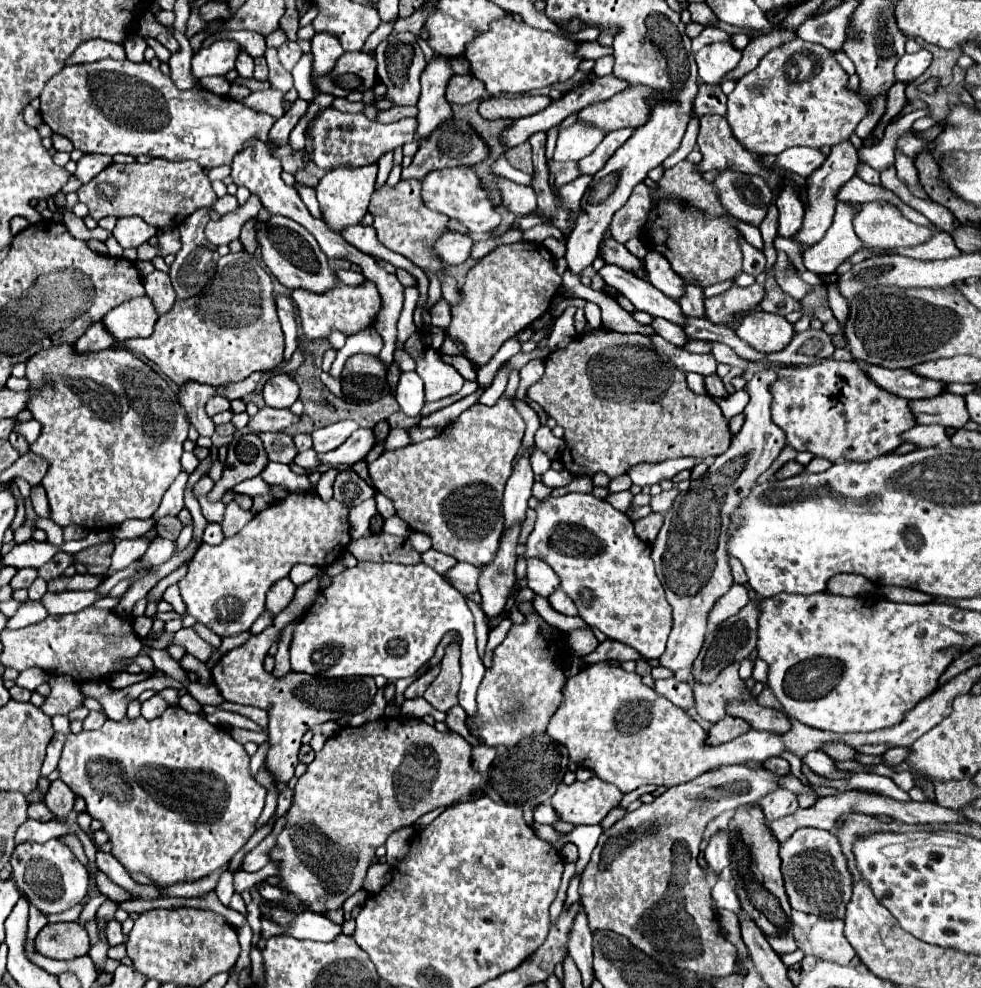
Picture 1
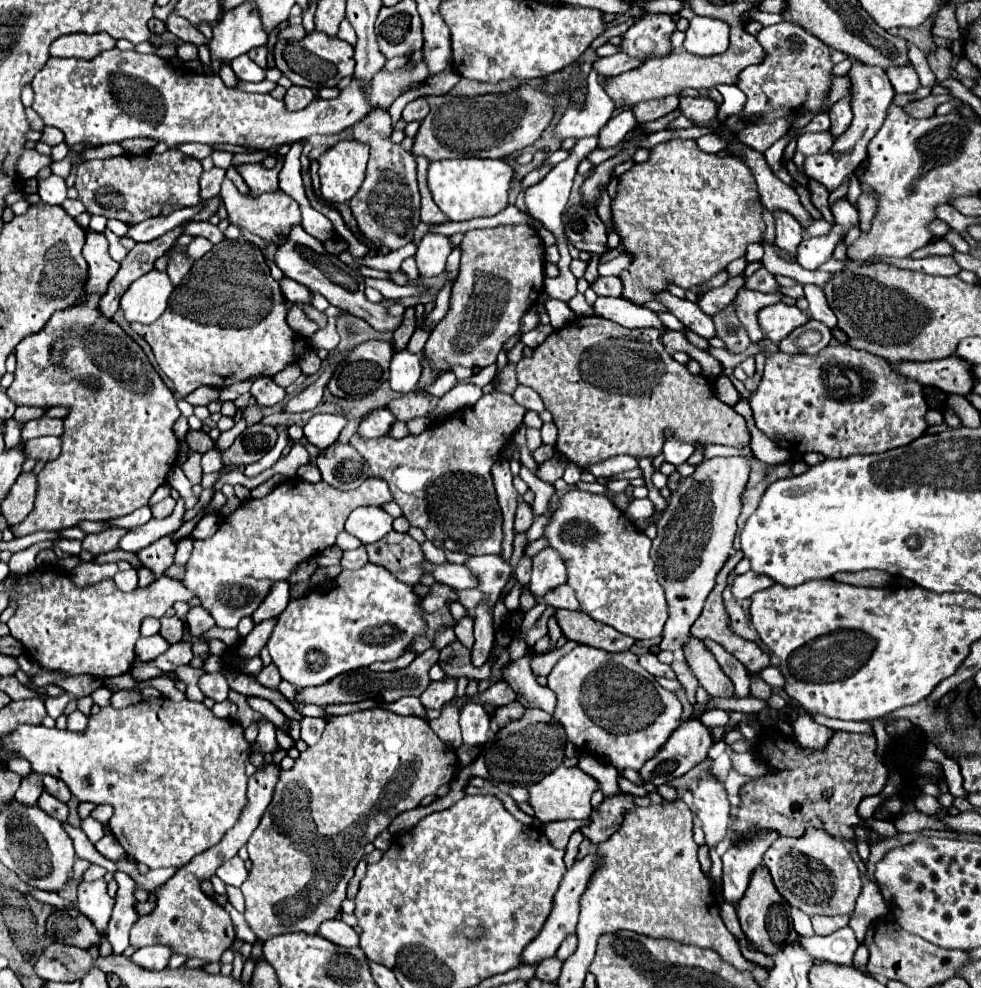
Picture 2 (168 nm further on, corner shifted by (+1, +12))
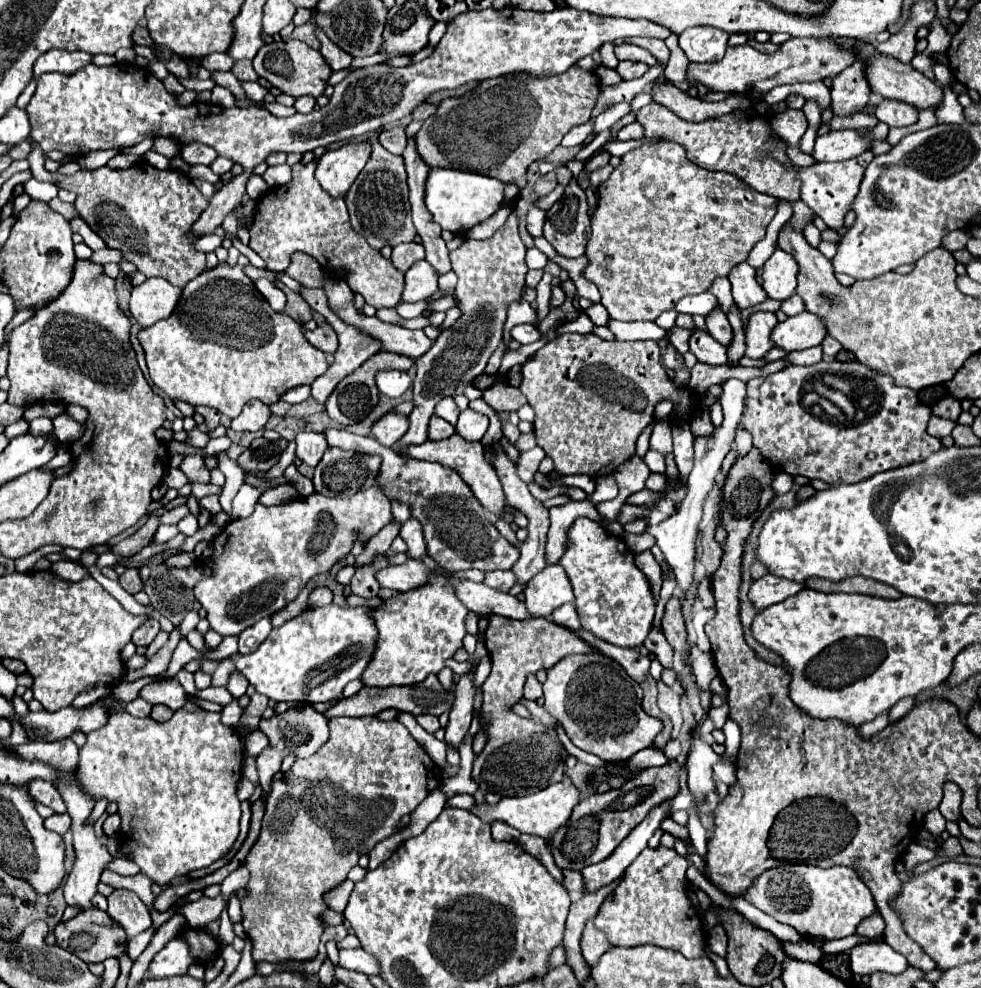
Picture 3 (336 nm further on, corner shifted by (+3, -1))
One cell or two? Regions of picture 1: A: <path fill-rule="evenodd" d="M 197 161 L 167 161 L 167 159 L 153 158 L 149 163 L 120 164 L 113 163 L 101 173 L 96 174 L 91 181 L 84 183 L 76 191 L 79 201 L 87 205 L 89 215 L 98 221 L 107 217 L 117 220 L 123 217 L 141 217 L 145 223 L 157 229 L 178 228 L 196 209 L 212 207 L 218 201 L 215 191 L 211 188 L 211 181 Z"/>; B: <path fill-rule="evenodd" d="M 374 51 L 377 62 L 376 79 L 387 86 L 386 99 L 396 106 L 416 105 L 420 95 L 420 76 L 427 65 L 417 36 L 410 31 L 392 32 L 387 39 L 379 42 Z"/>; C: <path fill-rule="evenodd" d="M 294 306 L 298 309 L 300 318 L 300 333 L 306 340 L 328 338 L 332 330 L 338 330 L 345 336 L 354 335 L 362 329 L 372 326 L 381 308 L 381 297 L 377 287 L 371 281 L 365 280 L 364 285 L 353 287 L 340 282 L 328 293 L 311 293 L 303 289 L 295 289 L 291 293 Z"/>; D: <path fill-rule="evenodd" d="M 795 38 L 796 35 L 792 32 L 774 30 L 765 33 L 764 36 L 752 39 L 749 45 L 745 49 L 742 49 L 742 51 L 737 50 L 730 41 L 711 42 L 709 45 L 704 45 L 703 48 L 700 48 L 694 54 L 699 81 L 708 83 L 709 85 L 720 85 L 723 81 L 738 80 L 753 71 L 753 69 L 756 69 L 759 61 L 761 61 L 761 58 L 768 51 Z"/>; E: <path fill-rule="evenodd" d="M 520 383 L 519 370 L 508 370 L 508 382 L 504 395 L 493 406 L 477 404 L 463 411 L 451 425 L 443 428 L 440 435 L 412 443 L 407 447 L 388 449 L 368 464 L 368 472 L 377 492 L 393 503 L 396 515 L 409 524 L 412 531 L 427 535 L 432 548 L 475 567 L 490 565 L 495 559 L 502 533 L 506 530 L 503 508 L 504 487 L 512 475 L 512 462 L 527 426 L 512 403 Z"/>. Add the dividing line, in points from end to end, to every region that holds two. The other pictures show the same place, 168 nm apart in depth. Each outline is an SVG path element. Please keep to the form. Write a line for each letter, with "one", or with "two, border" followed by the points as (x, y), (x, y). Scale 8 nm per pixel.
A: one
B: one
C: one
D: two, border (742, 51), (738, 62), (720, 79), (721, 81)
E: one

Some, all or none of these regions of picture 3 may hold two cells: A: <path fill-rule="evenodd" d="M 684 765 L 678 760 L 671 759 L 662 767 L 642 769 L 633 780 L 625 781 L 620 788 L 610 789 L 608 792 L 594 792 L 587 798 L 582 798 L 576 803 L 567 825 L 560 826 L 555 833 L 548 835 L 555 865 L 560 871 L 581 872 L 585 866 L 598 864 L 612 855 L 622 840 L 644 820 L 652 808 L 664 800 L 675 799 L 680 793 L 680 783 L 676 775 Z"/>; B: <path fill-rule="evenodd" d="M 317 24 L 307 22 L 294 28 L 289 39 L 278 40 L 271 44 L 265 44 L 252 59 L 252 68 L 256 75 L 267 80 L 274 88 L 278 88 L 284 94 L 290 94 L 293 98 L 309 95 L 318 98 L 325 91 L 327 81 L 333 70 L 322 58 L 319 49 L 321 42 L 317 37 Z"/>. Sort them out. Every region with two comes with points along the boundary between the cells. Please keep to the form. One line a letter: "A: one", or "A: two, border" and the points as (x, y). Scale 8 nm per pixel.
A: one
B: two, border (289, 39), (298, 39), (308, 46), (318, 49)

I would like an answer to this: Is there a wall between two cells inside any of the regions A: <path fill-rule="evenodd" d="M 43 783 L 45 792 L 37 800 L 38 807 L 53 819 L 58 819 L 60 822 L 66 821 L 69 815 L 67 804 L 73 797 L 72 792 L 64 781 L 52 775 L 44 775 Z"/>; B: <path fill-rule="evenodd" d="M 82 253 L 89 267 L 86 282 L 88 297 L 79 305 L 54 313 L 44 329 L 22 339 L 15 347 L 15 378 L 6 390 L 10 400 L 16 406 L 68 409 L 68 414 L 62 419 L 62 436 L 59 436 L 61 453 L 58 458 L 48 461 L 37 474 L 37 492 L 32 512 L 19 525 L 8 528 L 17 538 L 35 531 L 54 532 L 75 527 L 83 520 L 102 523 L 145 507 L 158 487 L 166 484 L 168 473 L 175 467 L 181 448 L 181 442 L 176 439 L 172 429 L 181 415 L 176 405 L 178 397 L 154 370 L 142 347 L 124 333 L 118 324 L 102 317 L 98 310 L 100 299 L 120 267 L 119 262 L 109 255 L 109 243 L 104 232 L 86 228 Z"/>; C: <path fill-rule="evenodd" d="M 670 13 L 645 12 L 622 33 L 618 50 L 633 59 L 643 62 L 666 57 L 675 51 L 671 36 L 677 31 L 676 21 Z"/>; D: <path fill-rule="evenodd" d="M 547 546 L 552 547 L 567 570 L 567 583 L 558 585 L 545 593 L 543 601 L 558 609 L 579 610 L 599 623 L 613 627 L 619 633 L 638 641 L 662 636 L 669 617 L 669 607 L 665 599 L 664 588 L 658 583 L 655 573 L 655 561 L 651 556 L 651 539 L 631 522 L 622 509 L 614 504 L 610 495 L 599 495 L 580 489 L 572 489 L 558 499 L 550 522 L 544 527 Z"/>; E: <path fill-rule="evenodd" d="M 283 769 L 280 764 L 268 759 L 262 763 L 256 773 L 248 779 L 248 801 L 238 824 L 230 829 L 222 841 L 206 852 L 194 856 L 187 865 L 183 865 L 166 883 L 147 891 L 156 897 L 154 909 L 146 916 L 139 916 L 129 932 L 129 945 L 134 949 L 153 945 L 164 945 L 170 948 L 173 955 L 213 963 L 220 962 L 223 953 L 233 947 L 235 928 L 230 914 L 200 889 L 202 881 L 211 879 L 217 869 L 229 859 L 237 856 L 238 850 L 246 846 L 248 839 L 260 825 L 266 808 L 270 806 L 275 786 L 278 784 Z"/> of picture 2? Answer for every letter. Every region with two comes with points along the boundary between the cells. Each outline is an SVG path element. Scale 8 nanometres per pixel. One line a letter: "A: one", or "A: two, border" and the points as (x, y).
A: two, border (44, 792), (48, 792), (67, 803)
B: one
C: one
D: two, border (566, 584), (575, 593), (579, 609)
E: one

